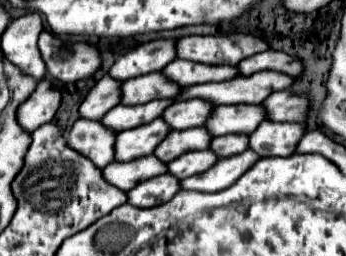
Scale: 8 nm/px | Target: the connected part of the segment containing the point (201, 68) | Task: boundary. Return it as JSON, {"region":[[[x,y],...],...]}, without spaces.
{"region":[[[173,60],[161,70],[167,80],[179,84],[181,88],[189,84],[205,84],[205,82],[221,82],[235,78],[237,72],[233,72],[233,66],[205,66],[205,64],[193,64],[189,60]]]}

